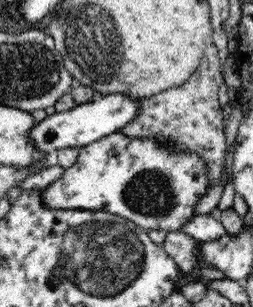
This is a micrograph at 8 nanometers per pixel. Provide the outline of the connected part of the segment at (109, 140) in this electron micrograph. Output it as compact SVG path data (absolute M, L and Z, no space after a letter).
M121 131L108 134L79 149L77 162L66 168L59 179L42 190L41 199L49 209L83 209L105 211L128 218L146 231L181 231L181 226L195 216L195 204L210 188L205 161L191 151L171 149L159 143L155 137L129 137Z

